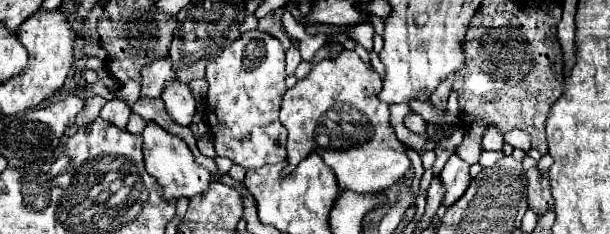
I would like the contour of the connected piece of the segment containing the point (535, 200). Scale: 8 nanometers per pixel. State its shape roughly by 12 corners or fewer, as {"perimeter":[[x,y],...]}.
{"perimeter":[[528,169],[528,203],[536,215],[552,207],[548,175]]}

